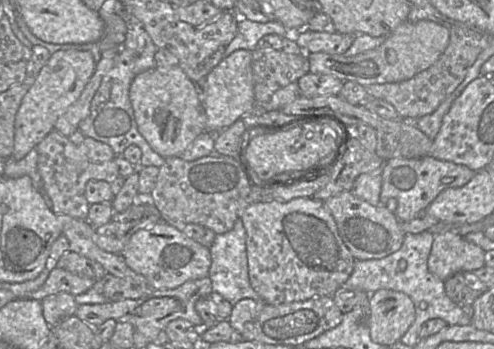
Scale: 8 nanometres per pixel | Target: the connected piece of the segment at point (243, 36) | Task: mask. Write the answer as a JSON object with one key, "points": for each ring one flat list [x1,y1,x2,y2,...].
{"points":[[238,17,236,37,226,48,224,57,230,56,239,49,253,51,257,48,258,42,263,36,277,34,285,37,289,31,277,20,262,23]]}

